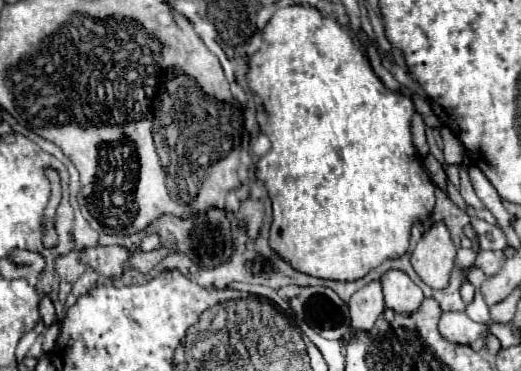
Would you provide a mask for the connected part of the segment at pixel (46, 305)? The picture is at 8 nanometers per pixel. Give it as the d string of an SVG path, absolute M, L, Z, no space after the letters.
M43 294L41 296L41 302L39 302L39 312L41 312L41 318L45 322L45 326L53 324L57 318L55 318L55 308L53 308L53 302L49 298L49 294Z

